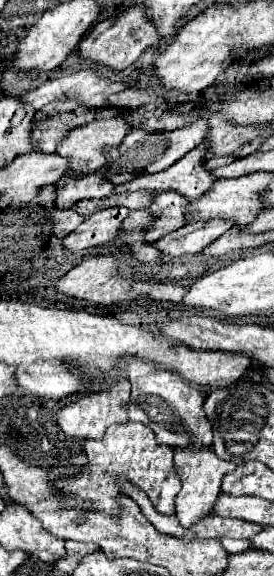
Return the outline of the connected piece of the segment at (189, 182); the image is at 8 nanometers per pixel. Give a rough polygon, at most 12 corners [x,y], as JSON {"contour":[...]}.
{"contour":[[203,142],[171,168],[115,186],[115,192],[175,190],[189,200],[219,180]]}

